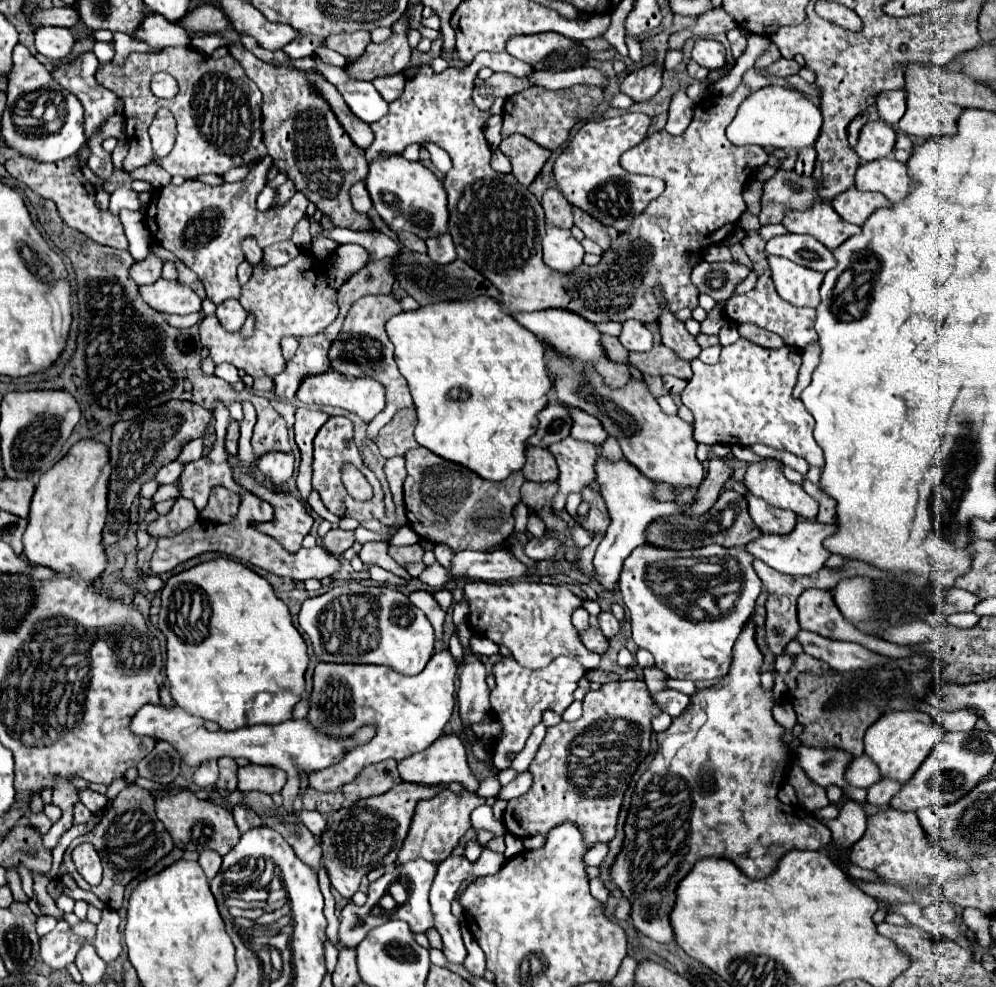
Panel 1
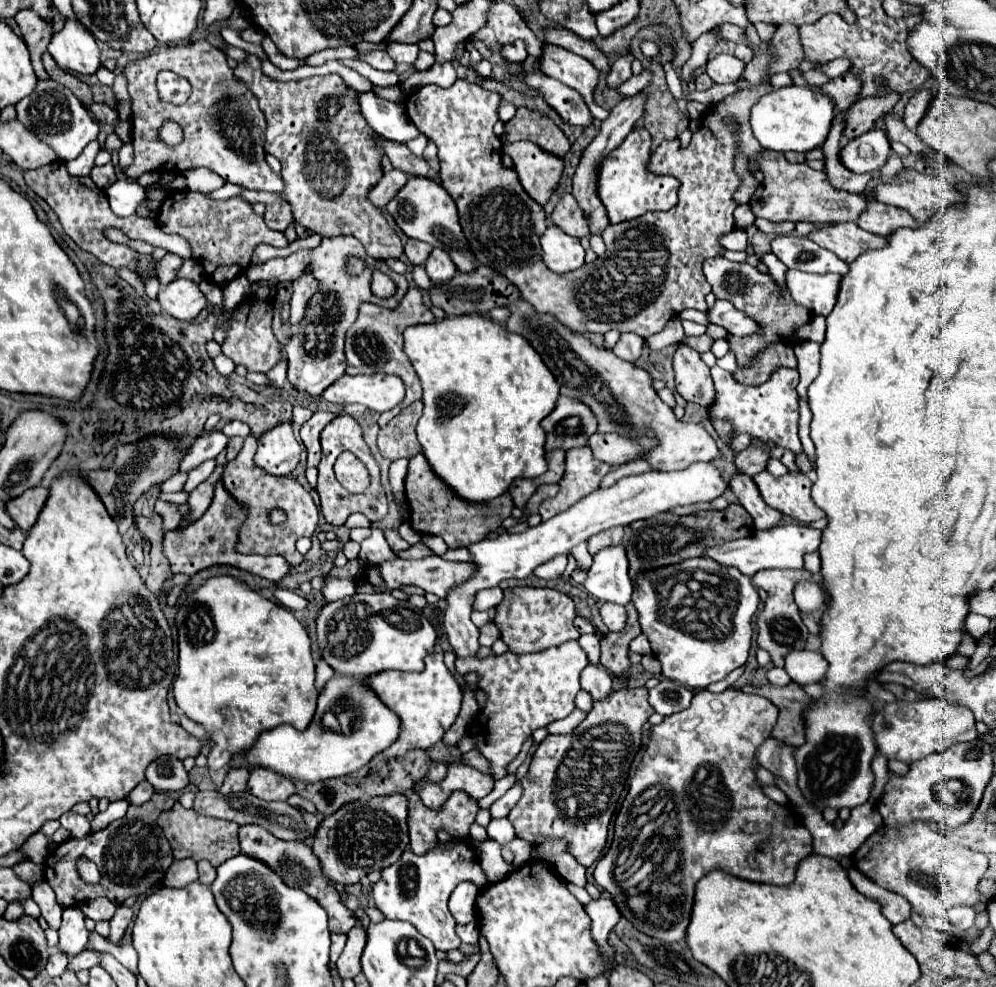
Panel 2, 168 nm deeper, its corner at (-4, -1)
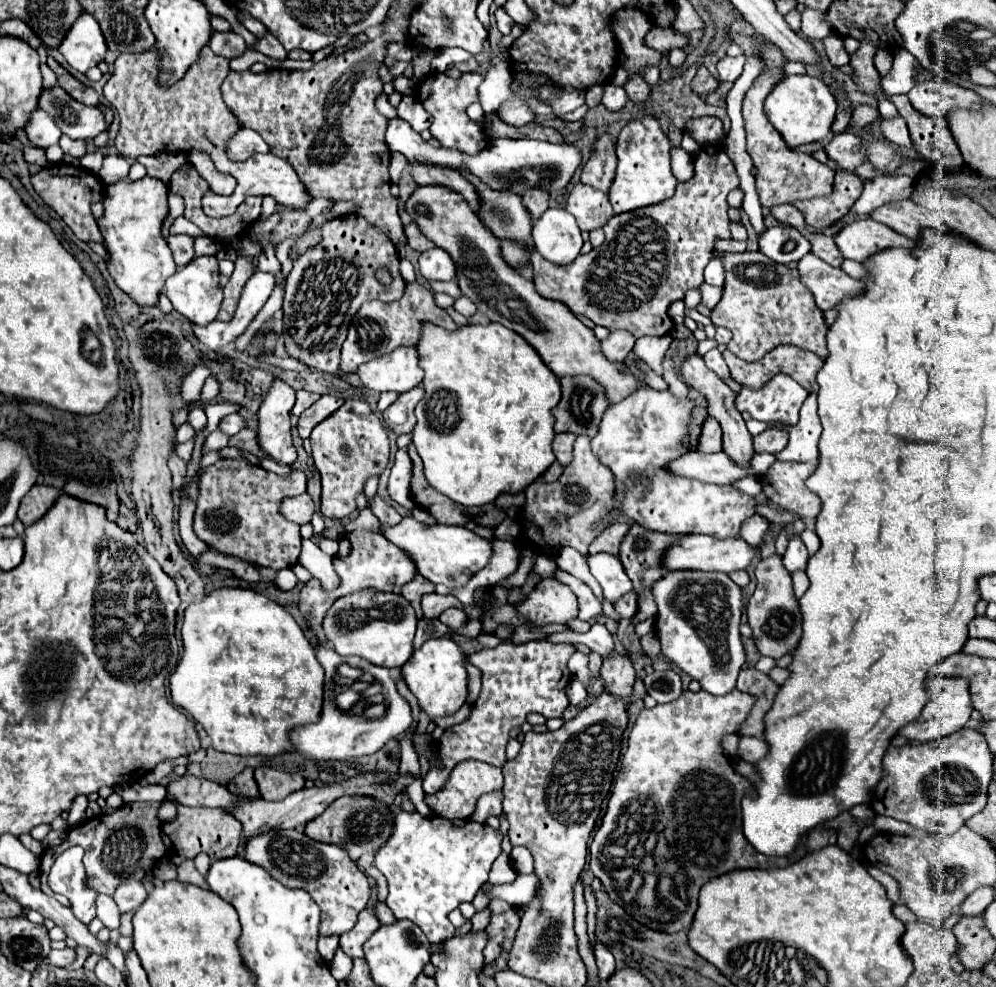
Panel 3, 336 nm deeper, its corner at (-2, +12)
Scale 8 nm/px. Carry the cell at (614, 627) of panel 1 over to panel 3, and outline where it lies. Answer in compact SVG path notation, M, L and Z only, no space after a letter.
M628 592L622 600L618 600L614 604L614 608L618 610L618 614L622 618L632 618L638 612L638 596L636 596L636 592Z

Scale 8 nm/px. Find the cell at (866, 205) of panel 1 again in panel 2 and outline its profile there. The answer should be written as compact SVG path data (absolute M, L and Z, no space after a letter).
M868 197L868 211L864 211L864 215L860 215L856 223L858 227L870 233L882 235L882 237L886 237L898 227L918 227L920 225L908 211L900 207L888 207L872 197Z

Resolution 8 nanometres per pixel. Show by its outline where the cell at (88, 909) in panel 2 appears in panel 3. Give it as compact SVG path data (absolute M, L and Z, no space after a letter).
M100 894L98 902L96 902L96 910L98 910L98 920L110 928L110 930L118 930L120 926L120 910L116 906L116 902L112 900L112 896Z

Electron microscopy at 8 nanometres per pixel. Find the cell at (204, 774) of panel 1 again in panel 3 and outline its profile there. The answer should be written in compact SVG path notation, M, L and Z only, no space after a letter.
M242 588L214 590L184 612L182 626L184 654L170 676L170 696L208 732L214 750L238 756L280 756L292 750L290 730L314 724L322 712L324 670L314 656L314 648L286 608L264 594Z

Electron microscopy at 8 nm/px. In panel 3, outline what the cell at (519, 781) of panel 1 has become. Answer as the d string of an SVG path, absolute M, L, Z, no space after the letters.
M490 792L478 800L470 820L478 824L486 824L488 816L498 816L498 814L502 814L502 792Z

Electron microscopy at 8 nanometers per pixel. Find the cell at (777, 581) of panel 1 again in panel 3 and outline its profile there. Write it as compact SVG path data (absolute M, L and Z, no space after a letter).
M778 554L764 558L756 566L756 578L758 578L756 592L752 594L746 606L748 624L752 628L752 640L756 642L756 648L762 656L778 660L784 654L794 652L794 648L798 646L798 640L802 636L802 614L792 590L790 572L782 566L782 558Z

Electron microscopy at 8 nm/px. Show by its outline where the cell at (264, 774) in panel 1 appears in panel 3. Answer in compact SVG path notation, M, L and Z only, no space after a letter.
M256 768L254 778L264 800L282 800L288 794L304 788L304 778L300 774L288 774L274 768Z

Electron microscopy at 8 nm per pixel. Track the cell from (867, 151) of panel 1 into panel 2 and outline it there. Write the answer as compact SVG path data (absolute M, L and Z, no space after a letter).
M872 129L848 141L840 151L840 159L854 173L874 173L886 163L890 151L892 147L886 131Z

